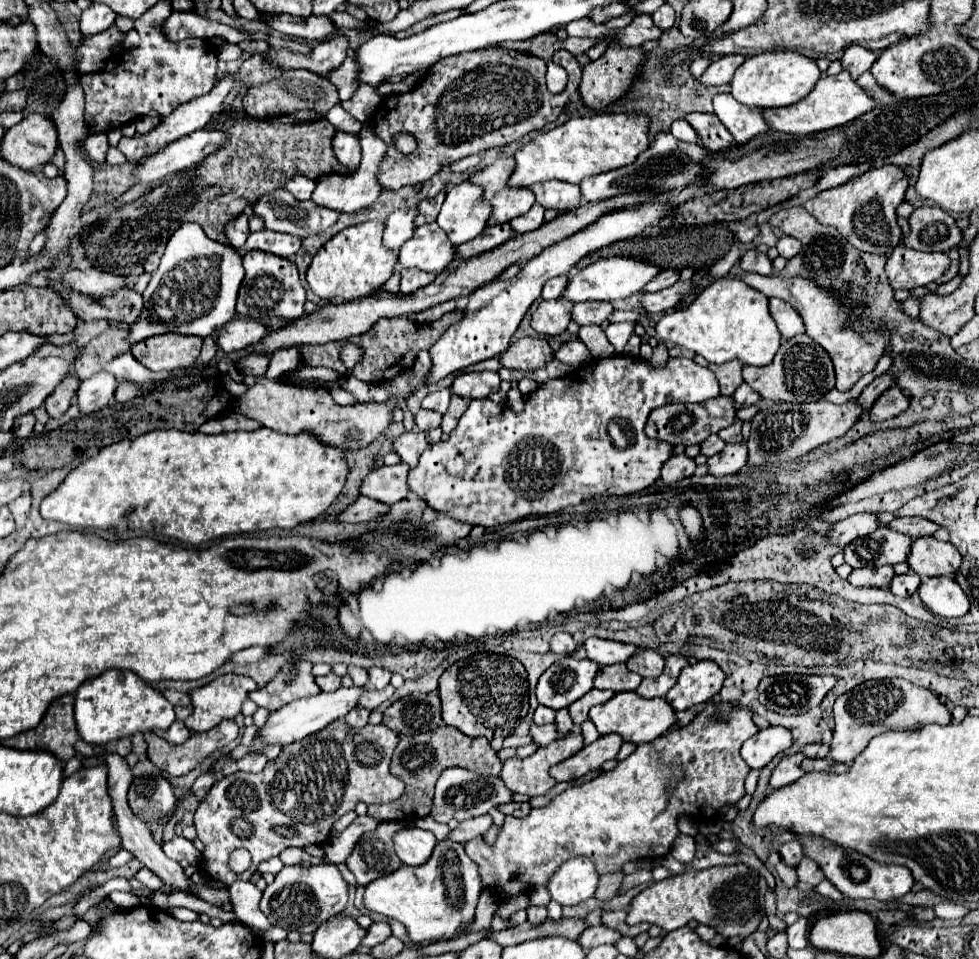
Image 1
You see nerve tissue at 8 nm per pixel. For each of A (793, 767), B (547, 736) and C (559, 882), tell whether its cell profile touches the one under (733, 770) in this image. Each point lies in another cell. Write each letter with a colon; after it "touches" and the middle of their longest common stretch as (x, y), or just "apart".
A: apart
B: apart
C: touches (570, 859)

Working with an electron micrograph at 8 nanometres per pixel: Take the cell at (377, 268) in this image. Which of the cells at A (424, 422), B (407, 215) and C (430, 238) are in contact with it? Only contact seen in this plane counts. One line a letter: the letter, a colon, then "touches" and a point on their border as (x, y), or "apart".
A: apart
B: touches (382, 239)
C: touches (397, 259)

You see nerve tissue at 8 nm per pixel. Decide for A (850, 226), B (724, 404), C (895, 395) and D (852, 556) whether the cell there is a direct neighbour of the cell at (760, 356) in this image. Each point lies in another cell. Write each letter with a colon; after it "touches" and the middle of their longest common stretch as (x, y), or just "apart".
A: apart
B: apart
C: apart
D: apart

